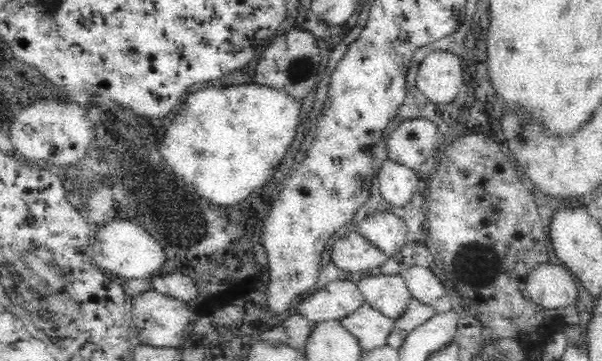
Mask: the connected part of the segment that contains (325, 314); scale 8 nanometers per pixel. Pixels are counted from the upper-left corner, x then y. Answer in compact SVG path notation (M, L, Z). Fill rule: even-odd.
M345 276L303 296L297 310L300 315L317 324L330 318L342 319L342 316L362 305L364 300L357 283Z

